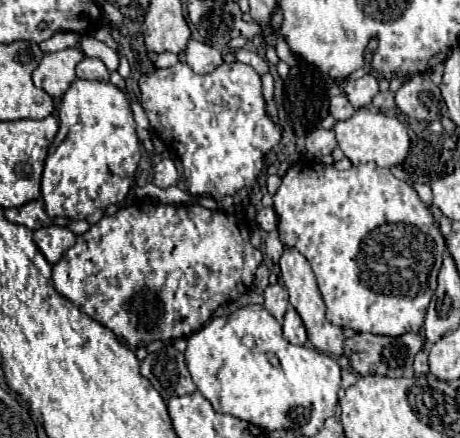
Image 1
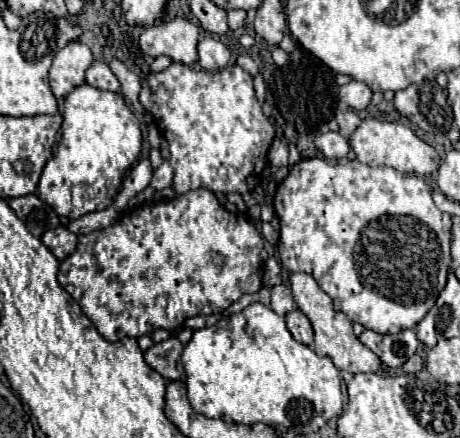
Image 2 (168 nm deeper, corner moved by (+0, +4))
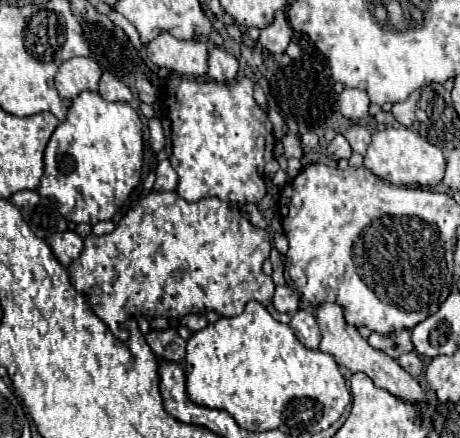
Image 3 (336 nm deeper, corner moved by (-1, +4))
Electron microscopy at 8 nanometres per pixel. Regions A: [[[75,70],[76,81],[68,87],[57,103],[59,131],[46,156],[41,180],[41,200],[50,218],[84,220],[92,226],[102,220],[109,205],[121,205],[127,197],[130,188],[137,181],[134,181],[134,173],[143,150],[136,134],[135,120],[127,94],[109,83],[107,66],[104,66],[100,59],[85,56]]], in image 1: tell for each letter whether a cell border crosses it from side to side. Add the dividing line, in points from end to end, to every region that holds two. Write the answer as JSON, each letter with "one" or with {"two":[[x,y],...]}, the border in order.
{"A":{"two":[[77,78],[93,80],[108,82]]}}

